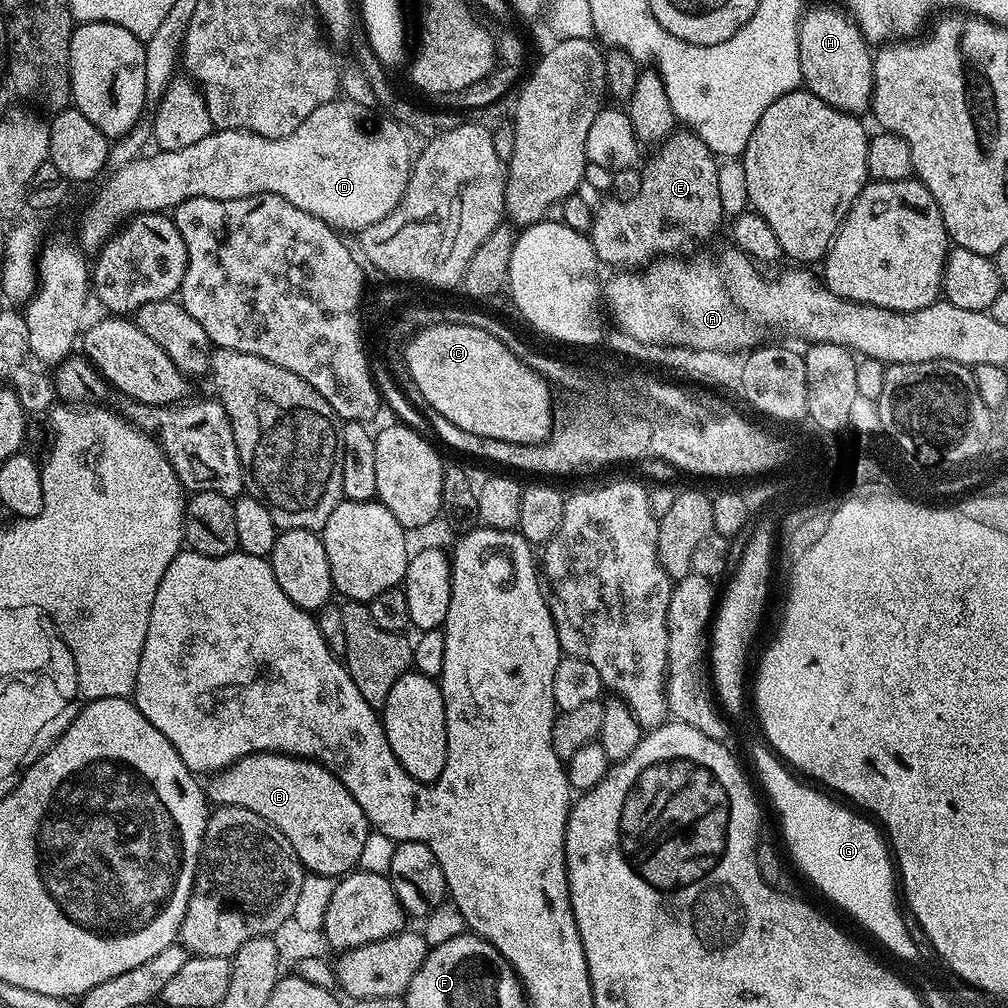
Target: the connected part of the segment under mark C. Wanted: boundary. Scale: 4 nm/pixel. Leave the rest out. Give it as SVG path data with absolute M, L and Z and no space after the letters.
M439 323L431 324L428 327L420 329L403 347L403 364L409 372L409 378L414 386L422 392L422 398L434 408L434 410L445 415L455 426L461 427L462 430L472 431L476 435L484 435L490 439L501 439L504 442L538 444L542 443L552 433L554 425L554 408L552 410L552 396L548 381L544 380L530 366L524 365L516 357L515 351L505 341L498 339L485 330L480 330L476 326L466 326L465 324Z

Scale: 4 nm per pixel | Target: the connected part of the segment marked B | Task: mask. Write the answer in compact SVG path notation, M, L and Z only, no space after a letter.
M255 752L228 768L221 768L206 784L206 796L213 805L242 806L246 810L254 810L270 826L282 830L286 838L290 838L290 846L298 854L301 864L309 873L316 876L343 877L359 865L362 846L366 846L366 838L370 825L366 814L362 814L362 806L354 802L350 790L342 786L342 782L334 773L316 760L303 760L300 756L284 756L280 752Z

